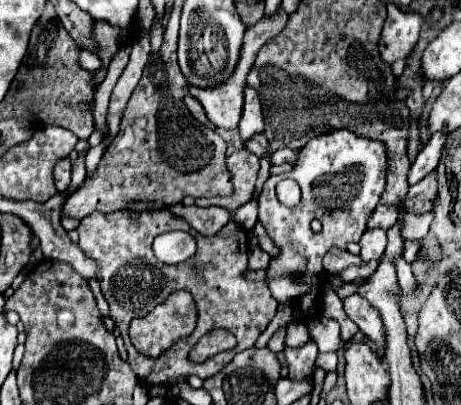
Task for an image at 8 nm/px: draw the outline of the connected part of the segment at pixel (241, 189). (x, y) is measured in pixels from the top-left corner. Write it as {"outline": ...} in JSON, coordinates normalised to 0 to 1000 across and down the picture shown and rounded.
{"outline":[[[516,368],[512,378],[503,378],[490,393],[490,402],[495,402],[495,422],[503,427],[508,477],[499,486],[451,491],[451,506],[473,506],[490,521],[512,521],[547,491],[555,427],[564,417],[564,402],[560,402],[560,388],[534,368]]]}

